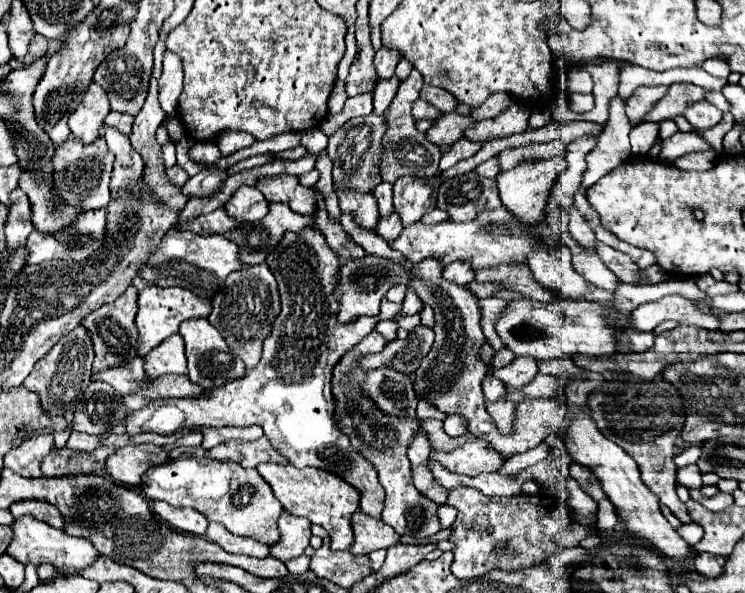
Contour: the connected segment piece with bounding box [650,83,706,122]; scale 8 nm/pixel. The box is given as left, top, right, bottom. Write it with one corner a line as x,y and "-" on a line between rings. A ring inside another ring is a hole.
674,83
666,92
666,96
662,100
658,100
658,104
652,108
654,114
650,116
652,122
660,122
666,118
674,118
678,114
682,114
686,110
686,106
690,106
696,100
702,100
706,94
704,88
698,88
690,83

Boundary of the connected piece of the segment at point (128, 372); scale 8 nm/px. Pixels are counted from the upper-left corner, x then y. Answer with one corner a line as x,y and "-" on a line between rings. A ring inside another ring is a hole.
136,356
124,366
114,366
114,368
106,368
106,370
98,372
98,376
94,380
114,386
120,394
134,392
134,388
138,388
138,384
142,384
142,380
146,380
142,364
144,364
144,360

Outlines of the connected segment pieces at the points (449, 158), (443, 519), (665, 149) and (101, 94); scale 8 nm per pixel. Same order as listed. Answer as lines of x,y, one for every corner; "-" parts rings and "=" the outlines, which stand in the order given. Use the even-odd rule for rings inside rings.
468,138
456,140
456,142
448,148
448,152
444,152
444,156
442,156
442,160
440,160
440,172
452,168
454,164
458,164
458,162
464,160
464,158
474,156
474,154
480,150
480,146
482,146
482,142
472,142
472,140
468,140
=
441,505
439,506
437,514
438,514
438,518
440,520
442,529
445,529
450,527
454,523
457,517
458,511
452,506
=
676,132
668,140
662,140
662,148
658,158
660,160
676,160
678,156
684,156
686,152
694,150
706,150
706,142
696,136
696,132
=
92,82
84,90
84,98
70,116
68,126
76,138
80,138
84,144
90,144
98,138
102,122
108,116
108,112
110,112
110,104
106,92
102,90
102,86

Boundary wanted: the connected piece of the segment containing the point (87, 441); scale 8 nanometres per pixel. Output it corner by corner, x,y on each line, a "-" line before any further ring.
73,431
66,447
77,452
91,451
102,446
102,436
109,436
109,433
105,433
104,435
88,435

